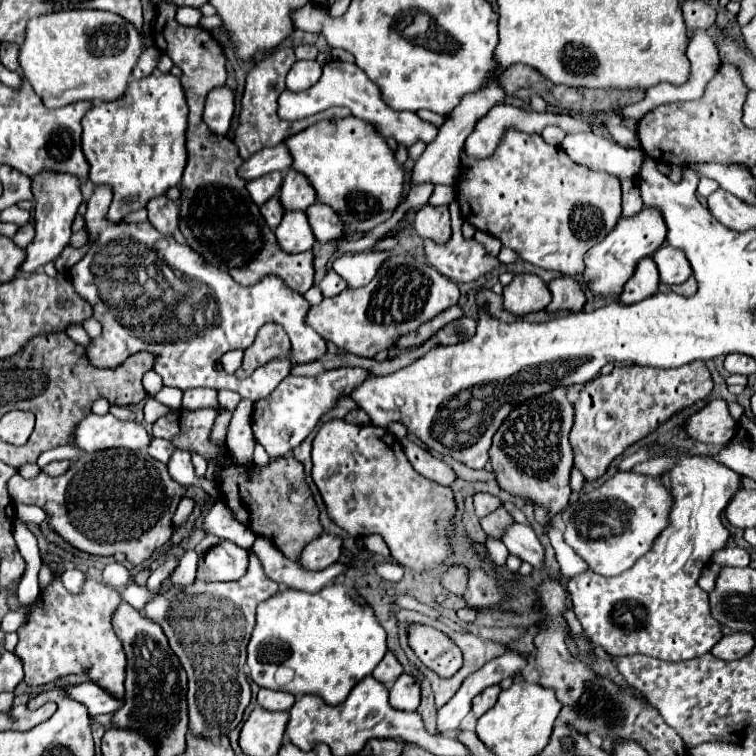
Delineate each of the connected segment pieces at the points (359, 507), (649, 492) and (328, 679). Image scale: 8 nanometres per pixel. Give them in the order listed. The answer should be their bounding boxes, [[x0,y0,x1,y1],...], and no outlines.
[[312,419,454,571],[560,471,670,577],[248,583,386,705]]

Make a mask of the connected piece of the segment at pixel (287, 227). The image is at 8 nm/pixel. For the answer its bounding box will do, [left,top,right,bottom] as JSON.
[276,211,316,253]

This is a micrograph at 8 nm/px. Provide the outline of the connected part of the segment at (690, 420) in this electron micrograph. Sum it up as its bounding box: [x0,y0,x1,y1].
[684,399,738,446]

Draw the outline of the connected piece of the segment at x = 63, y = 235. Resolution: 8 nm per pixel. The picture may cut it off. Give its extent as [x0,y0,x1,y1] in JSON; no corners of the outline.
[20,173,82,273]

